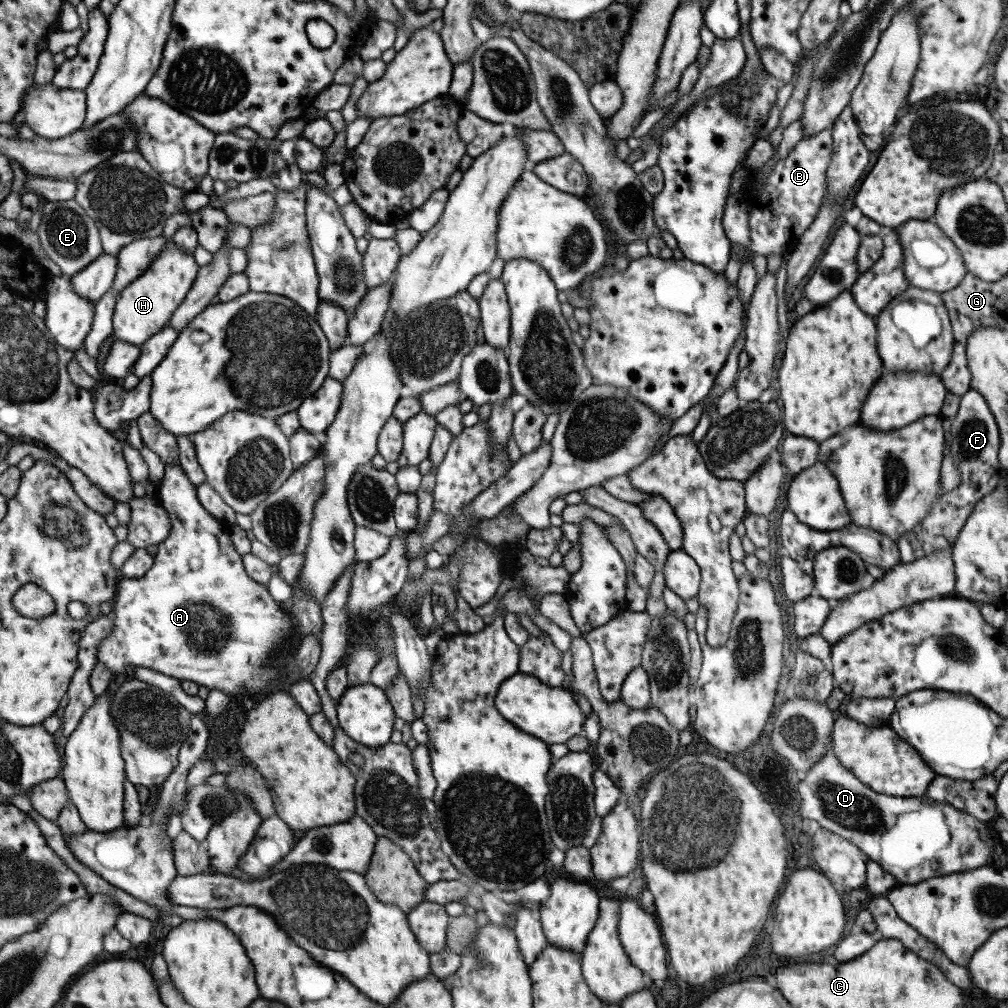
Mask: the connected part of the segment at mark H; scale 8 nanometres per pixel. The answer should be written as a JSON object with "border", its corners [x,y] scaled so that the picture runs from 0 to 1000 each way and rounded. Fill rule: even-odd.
{"border":[[[169,237],[162,241],[160,250],[153,254],[148,264],[136,276],[120,287],[113,300],[111,335],[127,342],[142,341],[159,328],[169,317],[177,302],[190,285],[196,267],[190,253]]]}

